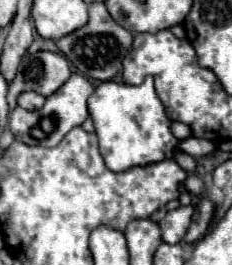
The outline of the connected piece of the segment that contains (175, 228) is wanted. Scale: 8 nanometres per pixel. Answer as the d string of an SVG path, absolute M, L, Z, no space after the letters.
M179 206L167 212L165 218L159 222L163 240L169 244L179 244L187 234L187 228L191 224L191 214L193 214L193 206Z

